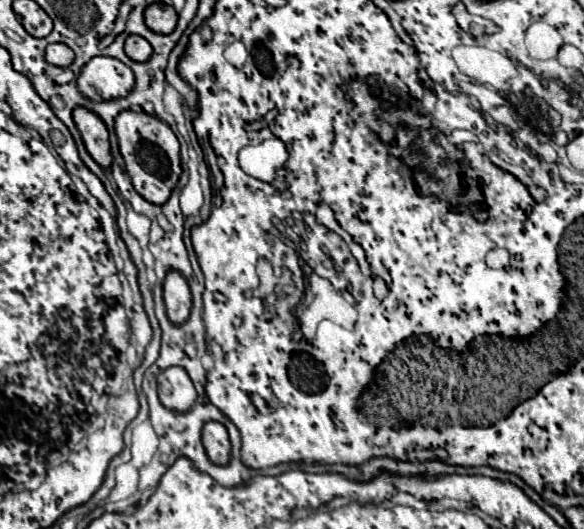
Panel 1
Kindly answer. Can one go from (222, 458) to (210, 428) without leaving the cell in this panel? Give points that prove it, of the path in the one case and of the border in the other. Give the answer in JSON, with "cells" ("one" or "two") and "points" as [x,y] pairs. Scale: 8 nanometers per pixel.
{"cells":"one","points":[[226,445]]}

